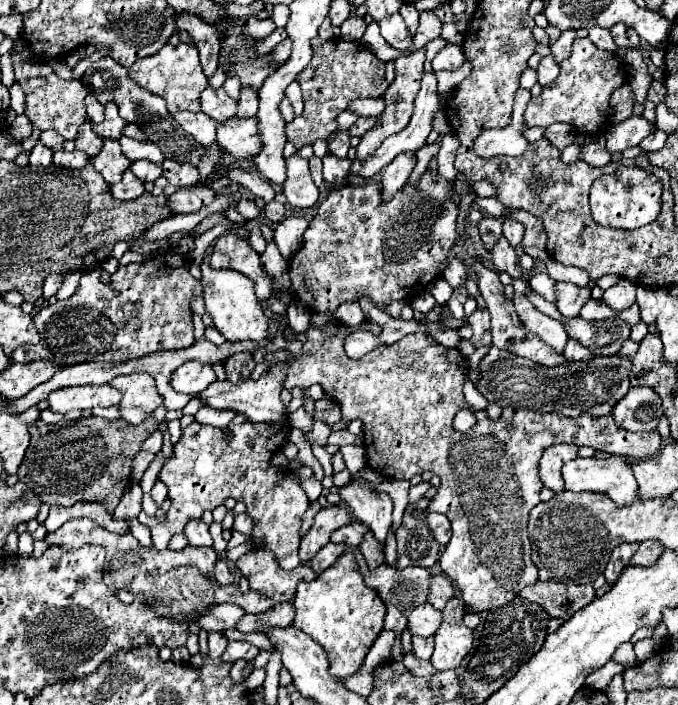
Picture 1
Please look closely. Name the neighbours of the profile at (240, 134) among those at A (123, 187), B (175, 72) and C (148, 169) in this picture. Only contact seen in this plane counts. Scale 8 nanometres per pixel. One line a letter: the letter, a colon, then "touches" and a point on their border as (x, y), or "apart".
A: apart
B: apart
C: apart

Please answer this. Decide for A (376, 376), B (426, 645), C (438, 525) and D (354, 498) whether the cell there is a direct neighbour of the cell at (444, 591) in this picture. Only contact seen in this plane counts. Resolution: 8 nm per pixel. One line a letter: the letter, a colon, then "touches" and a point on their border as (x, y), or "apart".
A: touches (452, 582)
B: apart
C: apart
D: apart

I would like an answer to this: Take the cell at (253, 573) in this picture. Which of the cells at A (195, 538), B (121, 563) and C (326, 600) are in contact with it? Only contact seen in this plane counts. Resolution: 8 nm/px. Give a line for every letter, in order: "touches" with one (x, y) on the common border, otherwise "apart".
A: apart
B: touches (263, 594)
C: touches (295, 587)

